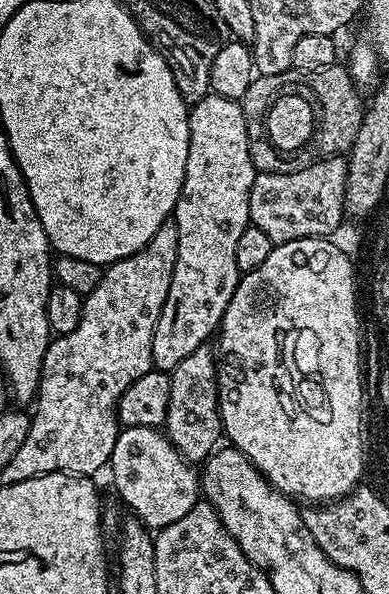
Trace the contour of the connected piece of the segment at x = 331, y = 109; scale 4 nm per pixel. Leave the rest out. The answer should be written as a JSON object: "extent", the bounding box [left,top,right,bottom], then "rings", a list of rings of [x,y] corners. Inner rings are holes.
{"extent":[240,65,364,173],"rings":[[[335,65],[328,69],[320,69],[316,73],[304,73],[303,71],[289,70],[279,75],[258,75],[252,81],[248,93],[240,100],[242,112],[248,125],[248,145],[250,156],[254,162],[255,172],[284,173],[285,171],[298,171],[306,164],[314,162],[316,152],[310,148],[306,139],[298,139],[294,130],[297,127],[306,127],[310,123],[310,115],[314,118],[314,147],[319,156],[327,155],[345,156],[350,146],[356,141],[356,133],[362,124],[364,99],[362,101],[359,88],[345,66]],[[282,127],[287,127],[290,132],[286,139],[282,139]]]}

